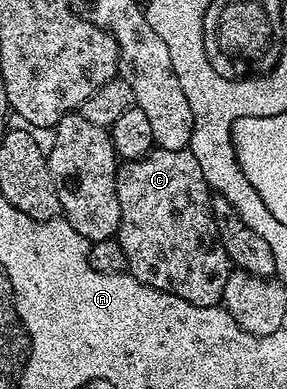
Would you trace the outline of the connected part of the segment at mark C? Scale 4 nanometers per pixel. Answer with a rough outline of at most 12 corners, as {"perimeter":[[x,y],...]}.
{"perimeter":[[190,149],[120,162],[137,281],[222,304],[233,264]]}

